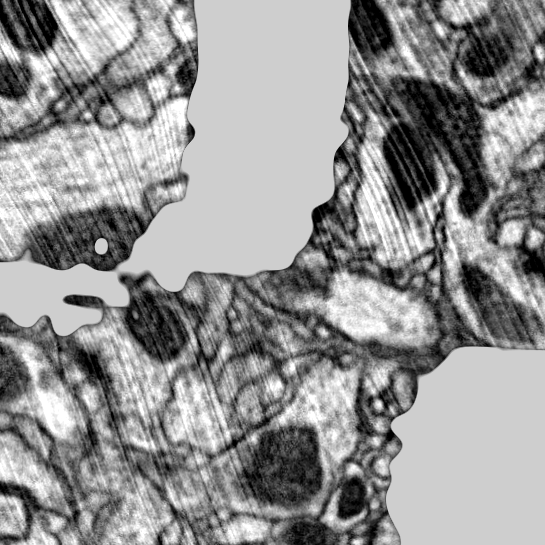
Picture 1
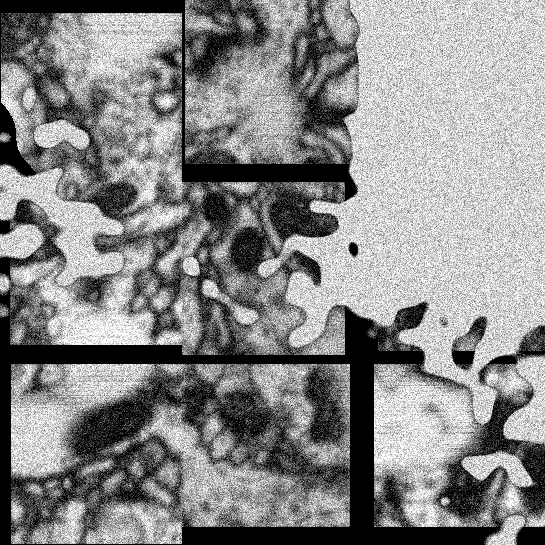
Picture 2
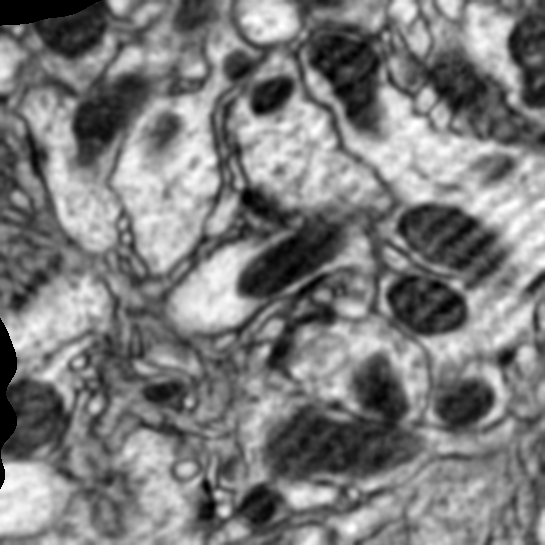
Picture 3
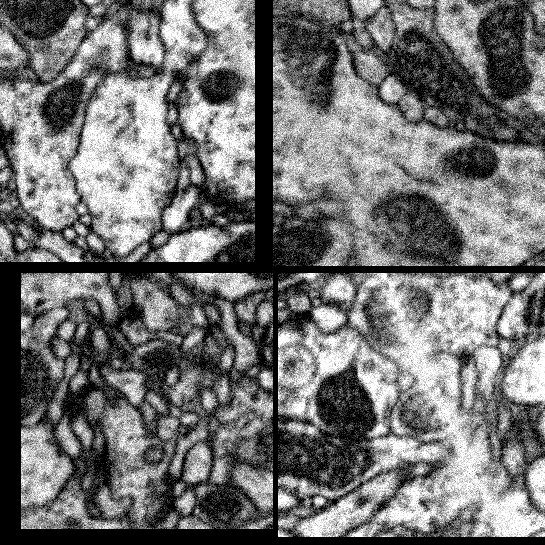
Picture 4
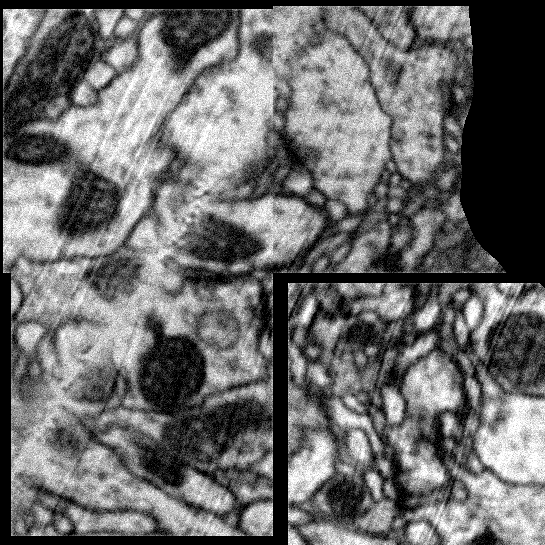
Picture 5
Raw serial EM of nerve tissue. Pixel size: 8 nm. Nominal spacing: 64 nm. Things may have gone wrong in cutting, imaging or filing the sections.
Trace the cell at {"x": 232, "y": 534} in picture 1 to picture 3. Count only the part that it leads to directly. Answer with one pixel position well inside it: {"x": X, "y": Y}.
{"x": 300, "y": 496}

